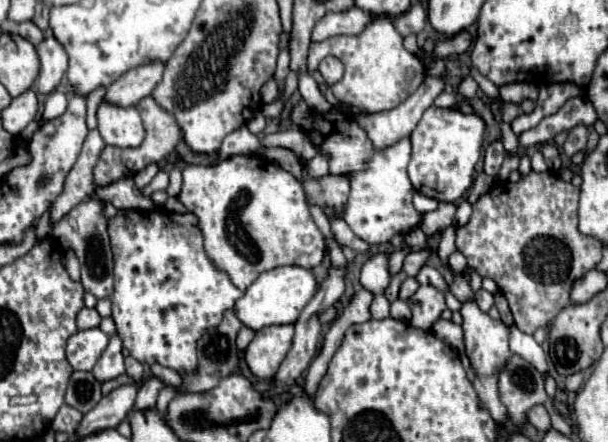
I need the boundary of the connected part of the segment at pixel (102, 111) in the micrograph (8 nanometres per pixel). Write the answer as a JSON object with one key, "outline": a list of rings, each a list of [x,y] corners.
{"outline":[[[101,100],[97,108],[97,130],[111,146],[139,146],[145,138],[145,128],[137,108],[123,108]]]}

